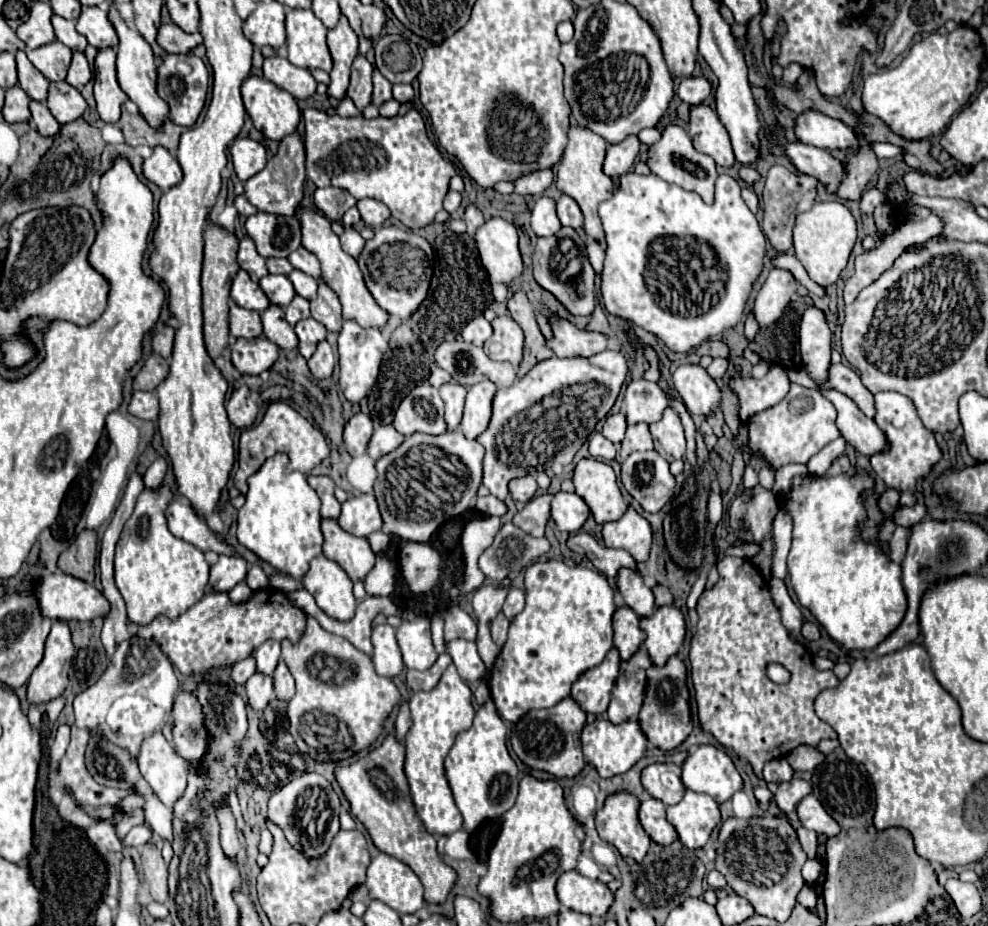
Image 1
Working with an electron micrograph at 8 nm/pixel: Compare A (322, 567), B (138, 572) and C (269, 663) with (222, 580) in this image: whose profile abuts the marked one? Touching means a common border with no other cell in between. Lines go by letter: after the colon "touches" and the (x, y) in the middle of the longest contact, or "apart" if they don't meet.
A: apart
B: touches (208, 577)
C: apart

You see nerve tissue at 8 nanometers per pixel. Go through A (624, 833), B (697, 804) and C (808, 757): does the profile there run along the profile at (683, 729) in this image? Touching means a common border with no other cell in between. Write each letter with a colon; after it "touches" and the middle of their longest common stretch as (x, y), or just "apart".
A: apart
B: apart
C: apart

